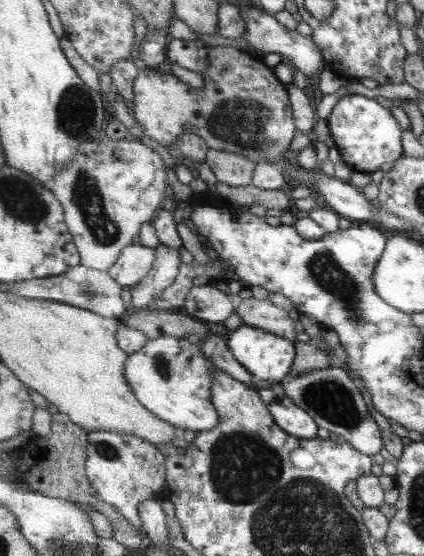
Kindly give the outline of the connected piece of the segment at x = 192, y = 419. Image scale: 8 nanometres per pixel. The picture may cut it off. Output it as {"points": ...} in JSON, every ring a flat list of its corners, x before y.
{"points":[[170,335,160,338,152,337,151,340,148,341,146,348,142,348,142,350,140,350,140,352,136,352,136,354,132,354,131,359,127,362,127,377,128,381,130,381,130,384,132,385,132,389,134,389,134,392,136,393,136,396,139,396,140,401,142,401,142,403,144,403,144,405,146,405,146,407,148,407,150,411,156,414,156,416,159,416,160,418,162,418,162,420,172,423,175,427,182,428,182,430,193,430,196,434,199,435,204,431,214,430,222,422,219,408,215,405,214,390,212,390,212,387,215,386,217,369,220,368,217,368,215,362,207,357,207,353,204,352,201,345,196,344,194,341,188,340,183,337]]}

